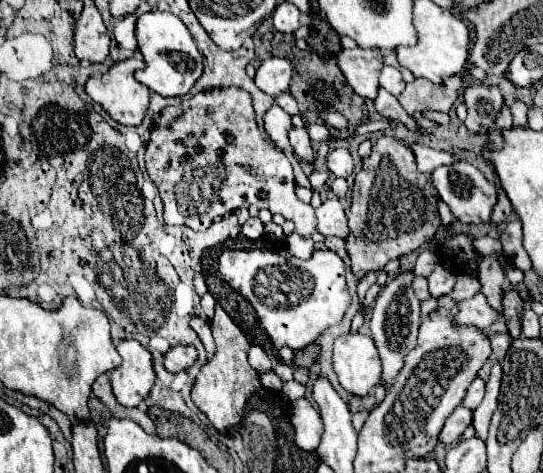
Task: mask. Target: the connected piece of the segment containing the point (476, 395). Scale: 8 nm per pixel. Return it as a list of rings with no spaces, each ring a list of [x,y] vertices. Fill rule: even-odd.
[[[477,377],[477,379],[469,385],[467,395],[465,395],[465,399],[463,399],[461,405],[463,405],[463,407],[469,407],[469,411],[475,411],[475,409],[479,407],[479,403],[481,403],[483,395],[485,395],[485,383]]]

